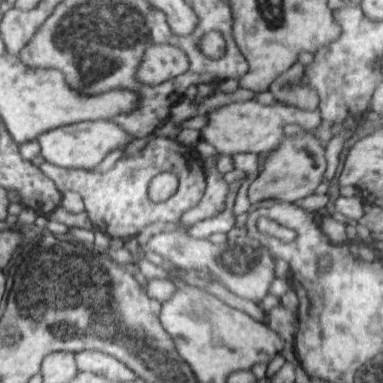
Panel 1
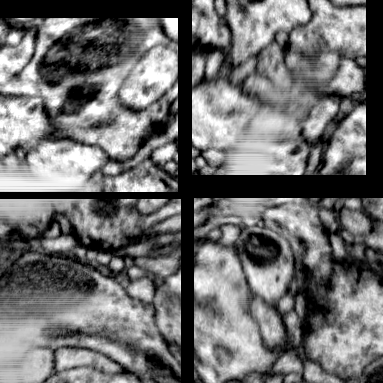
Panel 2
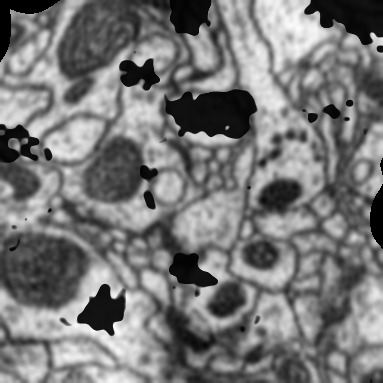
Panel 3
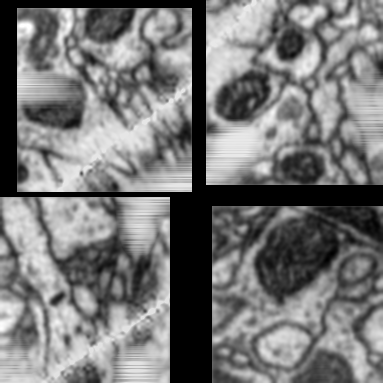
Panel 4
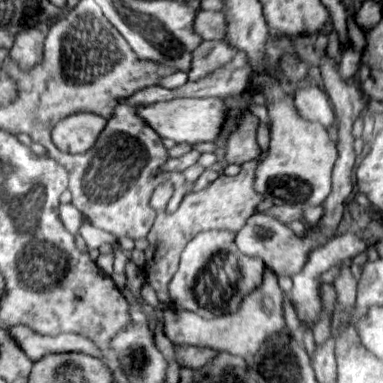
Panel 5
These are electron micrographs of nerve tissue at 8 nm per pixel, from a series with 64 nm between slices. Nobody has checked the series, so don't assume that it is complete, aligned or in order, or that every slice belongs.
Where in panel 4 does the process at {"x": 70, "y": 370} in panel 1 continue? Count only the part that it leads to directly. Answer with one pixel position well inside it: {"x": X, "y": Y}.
{"x": 25, "y": 169}

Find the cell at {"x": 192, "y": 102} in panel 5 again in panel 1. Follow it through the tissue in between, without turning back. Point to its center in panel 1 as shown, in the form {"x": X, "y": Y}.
{"x": 244, "y": 128}

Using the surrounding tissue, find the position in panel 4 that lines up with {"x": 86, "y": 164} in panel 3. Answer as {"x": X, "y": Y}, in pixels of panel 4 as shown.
{"x": 297, "y": 378}

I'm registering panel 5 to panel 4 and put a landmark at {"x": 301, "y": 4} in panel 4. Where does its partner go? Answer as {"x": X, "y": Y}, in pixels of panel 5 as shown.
{"x": 277, "y": 203}

